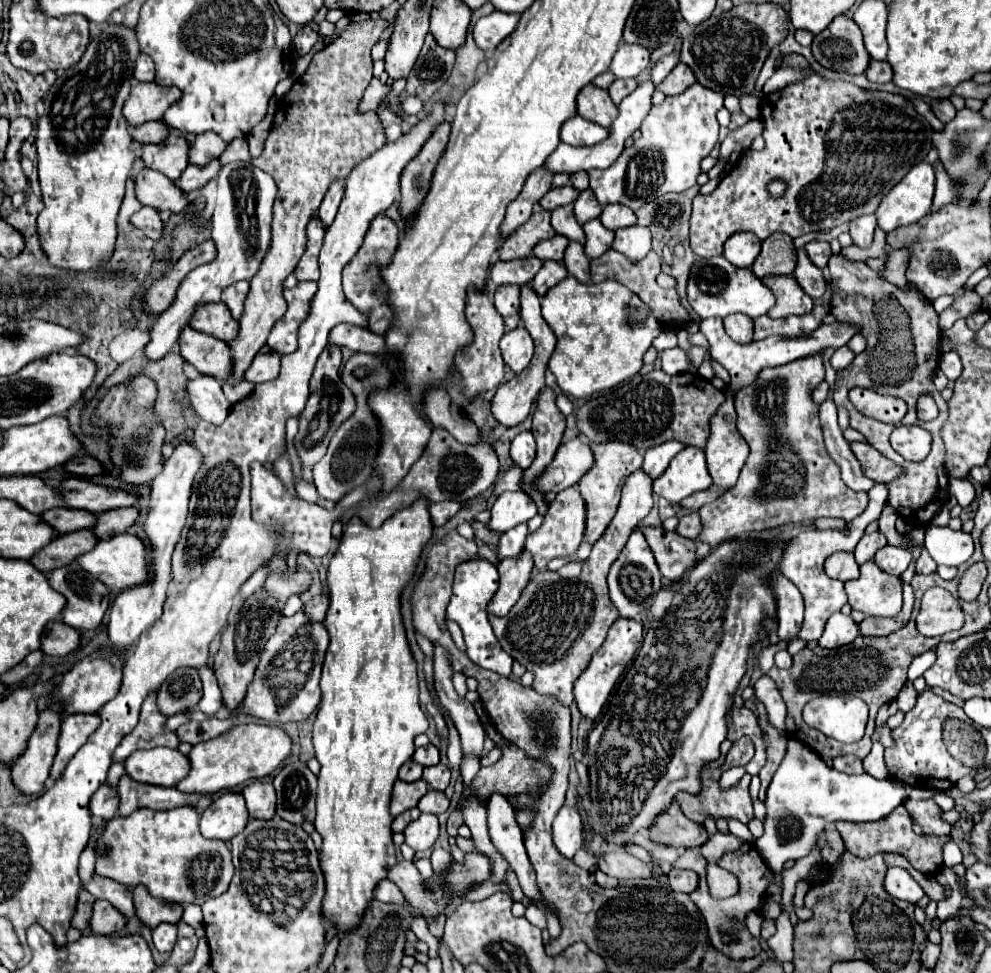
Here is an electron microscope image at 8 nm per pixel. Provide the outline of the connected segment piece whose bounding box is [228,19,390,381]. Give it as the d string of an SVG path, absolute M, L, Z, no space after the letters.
M386 19L354 21L334 43L316 53L308 71L296 81L296 87L278 101L274 125L264 143L264 151L260 157L252 159L256 167L274 177L278 195L274 201L270 249L260 263L258 273L250 281L244 313L238 319L240 333L228 343L234 355L234 381L240 381L254 355L266 345L272 325L288 309L282 295L282 283L296 269L304 253L306 225L320 207L330 183L348 177L362 159L370 157L386 143L378 113L362 113L358 111L358 103L372 79L370 51L388 27L390 23Z

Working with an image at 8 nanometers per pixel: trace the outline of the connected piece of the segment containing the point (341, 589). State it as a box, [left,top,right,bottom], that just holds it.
[314,497,434,931]

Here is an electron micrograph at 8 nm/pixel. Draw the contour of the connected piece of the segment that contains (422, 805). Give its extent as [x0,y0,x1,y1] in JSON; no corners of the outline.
[418,789,450,815]

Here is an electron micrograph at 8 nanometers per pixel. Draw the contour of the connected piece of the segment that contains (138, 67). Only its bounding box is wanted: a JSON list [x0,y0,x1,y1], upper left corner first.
[134,53,156,81]

